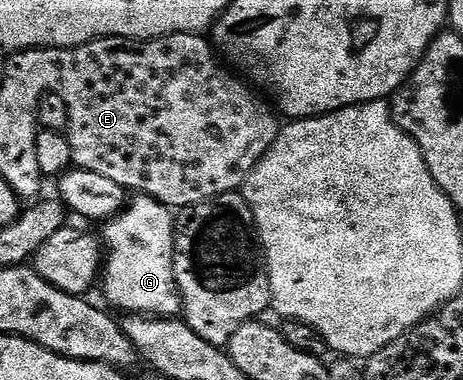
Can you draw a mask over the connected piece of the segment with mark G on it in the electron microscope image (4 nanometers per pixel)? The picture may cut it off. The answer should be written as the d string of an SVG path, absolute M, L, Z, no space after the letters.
M141 193L135 194L127 202L124 210L112 219L105 220L103 231L100 231L100 242L104 248L104 262L100 272L100 288L106 294L106 299L111 303L111 308L119 307L122 313L133 313L136 315L153 315L155 317L174 317L182 310L182 298L178 295L178 286L174 280L174 229L176 226L176 215L171 208L164 206L160 201L151 199L150 196Z

